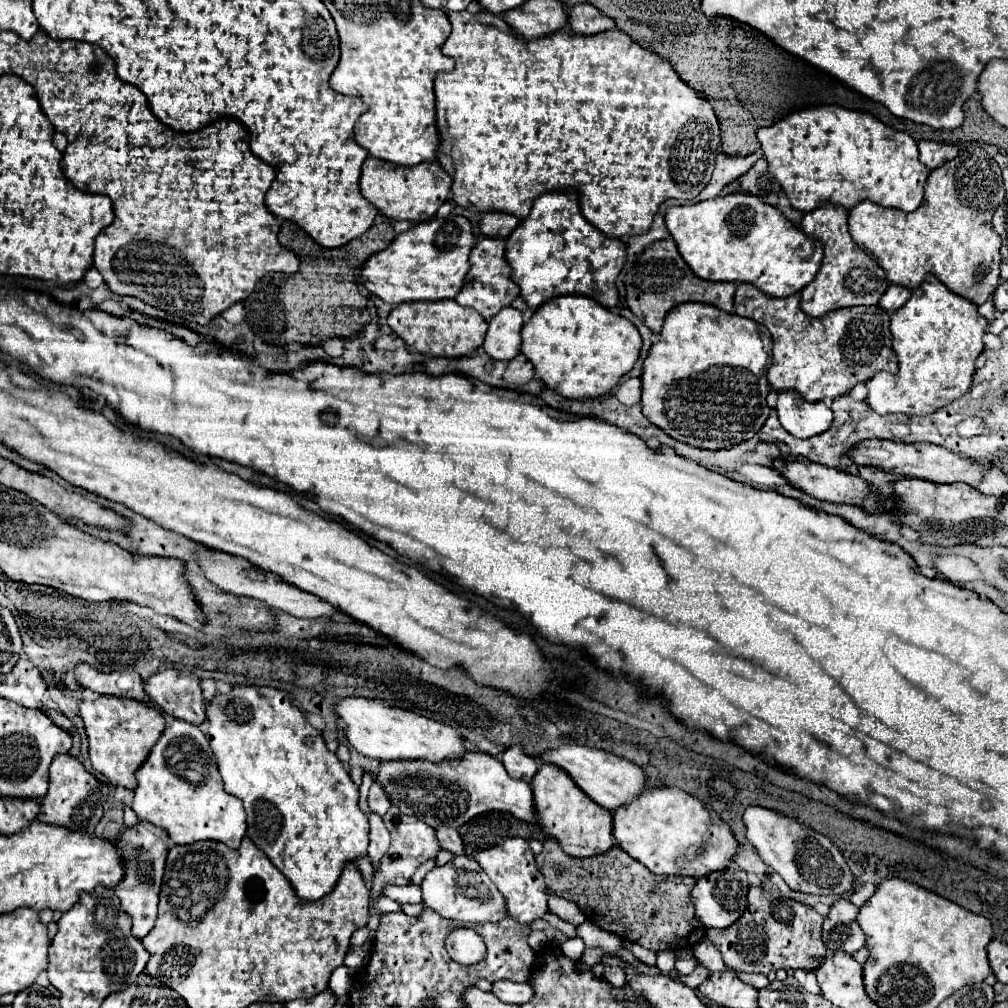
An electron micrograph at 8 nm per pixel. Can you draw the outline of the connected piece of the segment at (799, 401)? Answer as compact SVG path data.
M780 391L776 413L782 427L798 439L808 439L824 433L832 425L832 411L824 401L810 403L800 393Z

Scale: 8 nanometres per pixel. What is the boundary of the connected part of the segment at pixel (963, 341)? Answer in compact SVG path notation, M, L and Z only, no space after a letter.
M926 275L922 285L912 291L910 301L892 313L890 331L900 371L896 375L878 371L868 385L866 403L880 415L908 413L930 415L950 401L962 397L974 377L974 361L984 351L982 337L988 321L978 313L978 305L954 295L934 275Z

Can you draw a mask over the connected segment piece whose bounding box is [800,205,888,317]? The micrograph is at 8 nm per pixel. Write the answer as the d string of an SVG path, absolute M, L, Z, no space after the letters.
M840 205L818 207L812 213L806 213L802 223L802 231L818 237L824 245L824 261L814 281L802 289L802 309L810 317L826 315L828 311L854 307L854 305L878 305L882 293L888 289L886 271L866 253L862 251L848 233L848 211Z

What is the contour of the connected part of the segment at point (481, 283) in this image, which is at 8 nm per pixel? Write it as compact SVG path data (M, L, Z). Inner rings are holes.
M486 237L482 241L478 241L470 253L472 267L464 279L464 287L456 295L456 301L460 305L476 309L486 321L492 319L502 307L510 307L512 301L520 295L520 287L510 279L510 265L508 265L504 253L506 253L506 241L504 239Z

